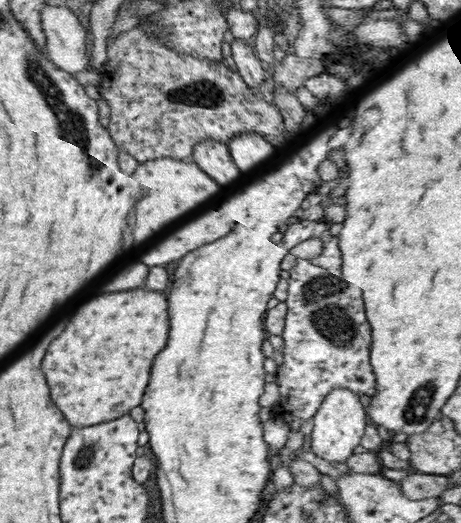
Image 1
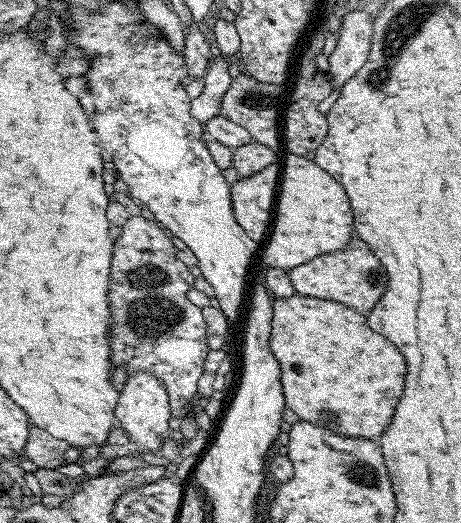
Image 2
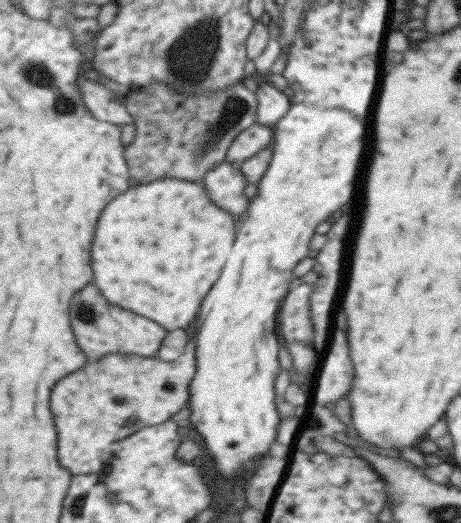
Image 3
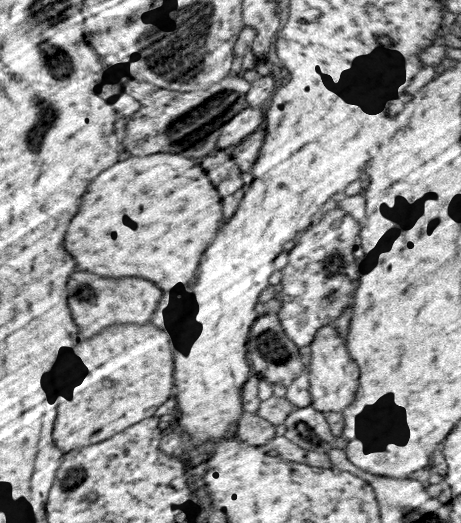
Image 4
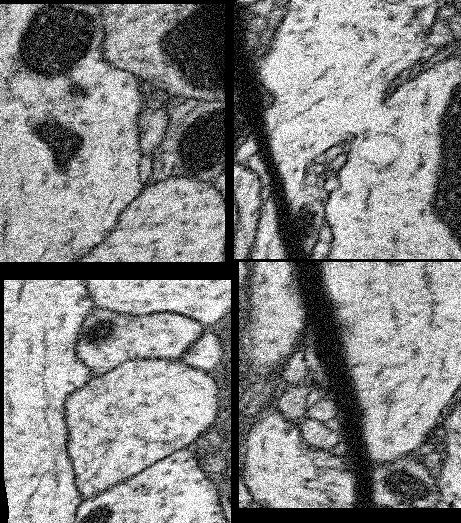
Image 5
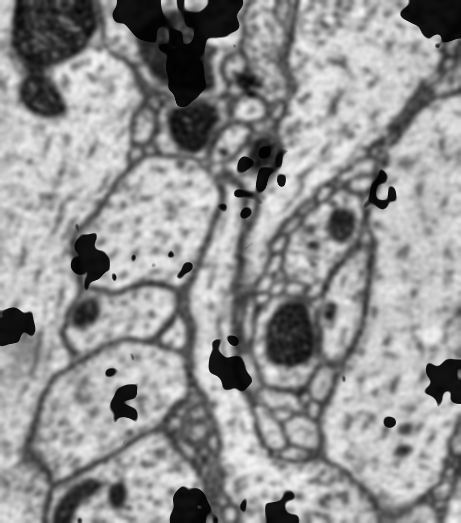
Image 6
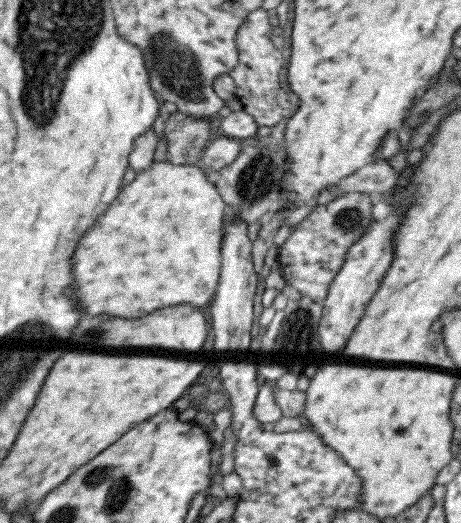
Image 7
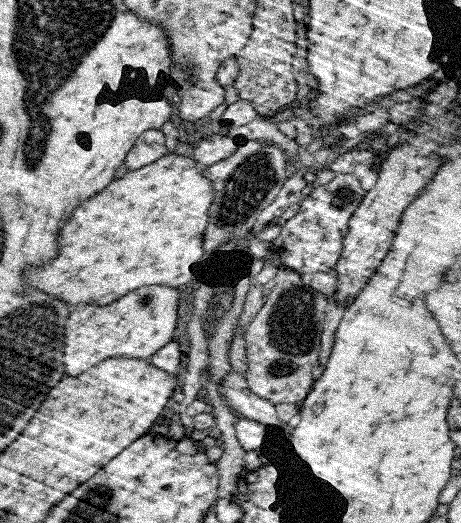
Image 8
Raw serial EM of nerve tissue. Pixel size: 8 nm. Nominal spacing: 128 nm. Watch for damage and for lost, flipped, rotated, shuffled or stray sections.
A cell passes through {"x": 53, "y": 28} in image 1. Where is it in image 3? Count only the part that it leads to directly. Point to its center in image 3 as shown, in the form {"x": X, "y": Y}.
{"x": 98, "y": 100}

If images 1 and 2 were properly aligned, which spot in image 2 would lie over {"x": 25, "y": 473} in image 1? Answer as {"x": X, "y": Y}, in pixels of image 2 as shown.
{"x": 429, "y": 477}

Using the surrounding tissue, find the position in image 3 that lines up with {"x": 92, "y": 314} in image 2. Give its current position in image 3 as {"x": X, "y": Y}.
{"x": 365, "y": 278}

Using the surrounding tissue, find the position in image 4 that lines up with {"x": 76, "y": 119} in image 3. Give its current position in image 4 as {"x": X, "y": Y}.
{"x": 67, "y": 90}

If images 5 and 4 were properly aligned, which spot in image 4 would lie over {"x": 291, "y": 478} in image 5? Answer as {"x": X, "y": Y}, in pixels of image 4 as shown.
{"x": 255, "y": 482}

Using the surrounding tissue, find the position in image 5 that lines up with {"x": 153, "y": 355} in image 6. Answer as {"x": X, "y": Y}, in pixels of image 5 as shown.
{"x": 177, "y": 383}

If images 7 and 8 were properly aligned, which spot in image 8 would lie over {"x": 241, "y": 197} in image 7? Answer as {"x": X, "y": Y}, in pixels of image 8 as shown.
{"x": 239, "y": 191}

